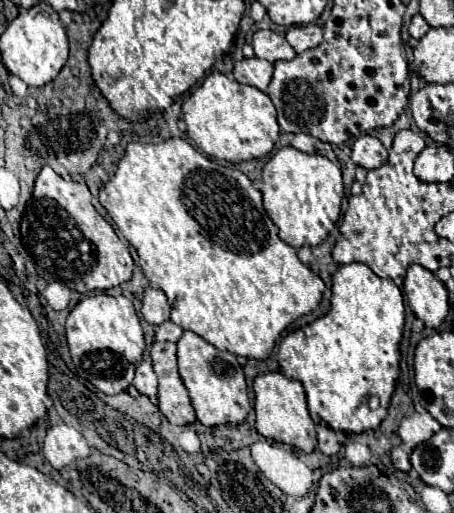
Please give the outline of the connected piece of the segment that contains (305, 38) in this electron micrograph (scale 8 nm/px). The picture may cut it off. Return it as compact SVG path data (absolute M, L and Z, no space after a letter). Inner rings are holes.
M301 25L291 27L287 31L287 41L295 49L295 53L303 53L307 49L317 47L323 41L323 31L319 25Z

